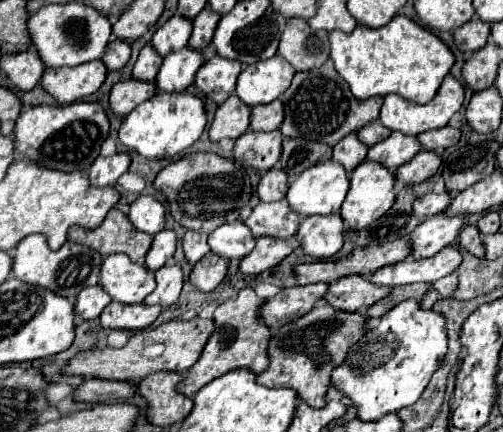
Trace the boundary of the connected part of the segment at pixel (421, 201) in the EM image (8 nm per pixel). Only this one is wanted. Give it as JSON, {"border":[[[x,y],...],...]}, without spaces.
{"border":[[[430,192],[430,194],[424,194],[414,200],[412,212],[416,212],[416,216],[420,216],[420,218],[430,218],[430,216],[444,212],[446,206],[450,204],[450,200],[452,198],[448,196],[448,192],[442,192],[442,194]]]}

